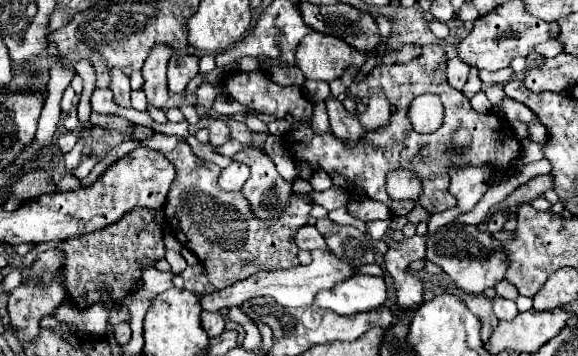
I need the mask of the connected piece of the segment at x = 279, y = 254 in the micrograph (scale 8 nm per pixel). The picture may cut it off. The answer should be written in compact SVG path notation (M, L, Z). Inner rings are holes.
M179 140L177 148L167 152L165 158L175 166L175 180L165 202L169 228L173 236L201 260L209 282L217 290L259 270L299 266L299 248L293 244L293 232L309 220L311 206L307 202L293 196L289 208L285 208L277 220L261 220L253 216L253 210L241 192L225 192L219 188L219 168L215 164L203 164L183 140Z

